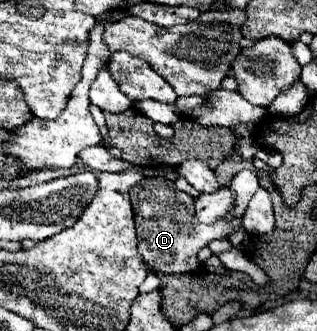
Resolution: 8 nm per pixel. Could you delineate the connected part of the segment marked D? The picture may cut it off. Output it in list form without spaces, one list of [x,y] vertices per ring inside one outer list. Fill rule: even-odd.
[[[240,170],[232,180],[232,190],[236,192],[236,210],[230,218],[224,222],[216,222],[212,226],[202,224],[194,214],[194,202],[190,194],[184,194],[176,188],[174,180],[166,180],[164,176],[154,178],[142,178],[132,188],[132,204],[134,204],[134,216],[136,216],[136,234],[138,234],[138,254],[146,262],[150,270],[156,270],[160,274],[186,274],[196,270],[201,263],[198,260],[198,251],[208,242],[216,238],[226,238],[234,228],[240,228],[240,218],[258,190],[258,172],[256,170]]]

